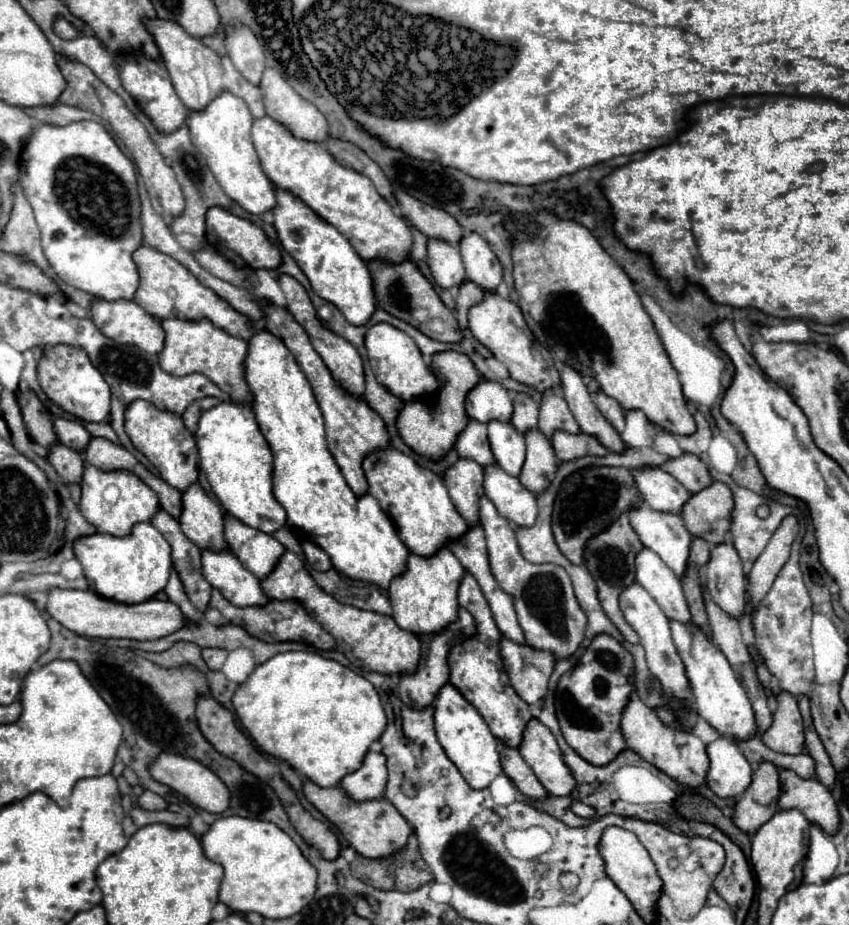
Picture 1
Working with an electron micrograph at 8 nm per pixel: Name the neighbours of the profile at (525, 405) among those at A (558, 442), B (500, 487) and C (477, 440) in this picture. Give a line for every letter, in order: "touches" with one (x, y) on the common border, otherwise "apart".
A: apart
B: apart
C: apart

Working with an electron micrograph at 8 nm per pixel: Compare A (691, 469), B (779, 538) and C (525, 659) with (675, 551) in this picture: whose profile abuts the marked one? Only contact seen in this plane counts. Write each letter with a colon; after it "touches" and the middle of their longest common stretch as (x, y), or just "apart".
A: apart
B: apart
C: apart

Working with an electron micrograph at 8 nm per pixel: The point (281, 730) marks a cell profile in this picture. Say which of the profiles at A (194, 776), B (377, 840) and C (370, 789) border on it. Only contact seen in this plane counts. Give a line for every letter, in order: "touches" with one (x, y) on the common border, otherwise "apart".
A: apart
B: touches (318, 785)
C: touches (353, 770)

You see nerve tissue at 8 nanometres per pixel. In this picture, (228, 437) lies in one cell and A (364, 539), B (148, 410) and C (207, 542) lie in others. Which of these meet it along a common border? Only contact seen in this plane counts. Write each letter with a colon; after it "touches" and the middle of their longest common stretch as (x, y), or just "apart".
A: touches (272, 463)
B: touches (197, 451)
C: touches (219, 504)

